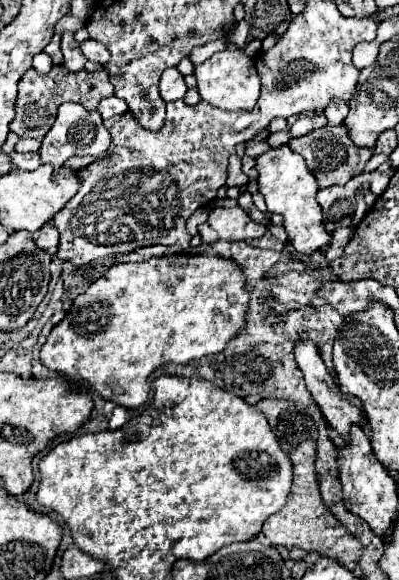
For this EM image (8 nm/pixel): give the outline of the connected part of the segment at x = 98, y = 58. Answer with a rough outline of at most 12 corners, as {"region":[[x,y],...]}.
{"region":[[96,39],[80,43],[86,59],[106,65],[110,57],[106,47]]}

